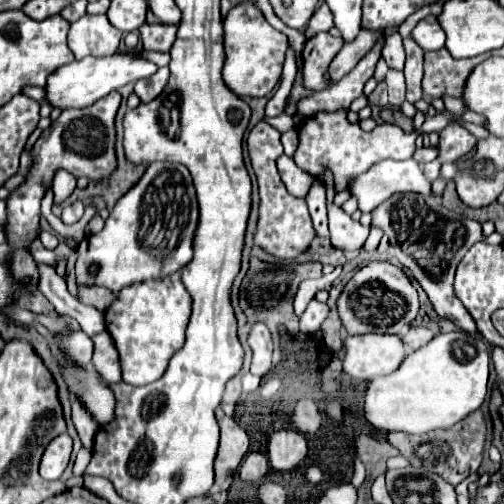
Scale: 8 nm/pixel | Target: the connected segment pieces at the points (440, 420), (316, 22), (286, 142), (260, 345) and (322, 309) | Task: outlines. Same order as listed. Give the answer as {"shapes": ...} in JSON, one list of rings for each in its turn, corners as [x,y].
{"shapes":[[[[463,330],[437,334],[427,346],[405,356],[397,372],[373,378],[365,396],[365,418],[383,432],[401,430],[407,434],[425,434],[437,428],[451,428],[471,412],[479,410],[487,398],[489,386],[489,342],[483,336]]],[[[321,2],[319,8],[315,10],[313,18],[311,18],[309,24],[307,24],[307,32],[305,32],[305,36],[311,38],[313,34],[317,34],[317,32],[329,32],[331,28],[333,28],[333,14],[331,14],[329,6],[327,6],[325,2]]],[[[291,128],[289,132],[285,132],[283,136],[281,136],[281,142],[283,142],[283,146],[285,146],[285,154],[287,156],[293,156],[295,154],[295,148],[297,148],[297,130],[295,128]]],[[[257,322],[251,330],[251,350],[253,350],[253,362],[251,362],[251,374],[255,376],[265,376],[269,372],[271,364],[271,352],[273,352],[273,342],[269,336],[269,330]]],[[[311,300],[307,310],[303,312],[301,320],[299,320],[299,326],[301,326],[301,332],[303,334],[313,334],[315,330],[319,330],[319,326],[323,324],[323,320],[327,318],[329,314],[329,306],[325,302],[319,302],[319,300]]]]}

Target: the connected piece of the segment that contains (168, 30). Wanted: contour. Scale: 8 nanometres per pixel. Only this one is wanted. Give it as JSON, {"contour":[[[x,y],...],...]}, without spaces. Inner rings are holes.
{"contour":[[[145,22],[139,30],[143,30],[143,48],[145,50],[159,50],[169,52],[175,42],[175,26],[169,24],[149,24]]]}

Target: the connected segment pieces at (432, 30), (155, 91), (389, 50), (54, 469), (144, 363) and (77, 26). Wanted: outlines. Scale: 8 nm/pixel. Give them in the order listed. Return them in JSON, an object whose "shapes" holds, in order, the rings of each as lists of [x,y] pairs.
{"shapes":[[[[427,16],[423,18],[415,30],[413,30],[413,40],[425,50],[439,50],[445,46],[445,32],[441,30],[441,24],[437,22],[437,16]]],[[[159,68],[153,76],[137,80],[135,82],[135,94],[141,98],[141,102],[151,102],[161,94],[169,78],[169,68]]],[[[393,32],[389,34],[389,38],[385,38],[385,46],[383,46],[383,58],[387,60],[387,66],[403,70],[405,64],[405,50],[401,44],[401,34]]],[[[69,434],[57,436],[53,442],[49,442],[49,446],[41,458],[39,474],[45,480],[59,480],[69,464],[71,450],[73,450],[73,438]]],[[[179,272],[119,290],[113,304],[105,310],[105,324],[119,352],[123,382],[131,386],[145,386],[159,380],[167,370],[171,356],[185,342],[189,316],[191,296],[185,290]]],[[[85,14],[77,22],[71,24],[69,30],[69,48],[75,58],[81,60],[85,56],[107,56],[115,54],[123,32],[107,22],[107,16],[91,16]]]]}

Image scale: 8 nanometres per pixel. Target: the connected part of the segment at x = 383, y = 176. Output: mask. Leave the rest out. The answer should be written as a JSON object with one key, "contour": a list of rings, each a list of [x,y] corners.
{"contour":[[[383,160],[365,174],[351,180],[349,190],[359,202],[359,210],[371,212],[383,200],[397,192],[417,192],[433,196],[431,184],[423,176],[421,166],[415,160]]]}

